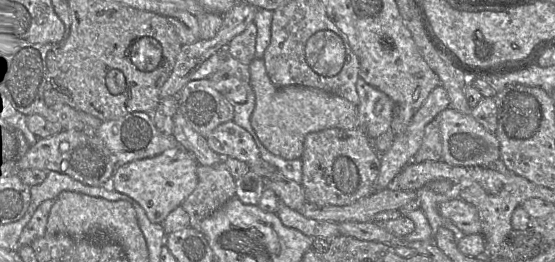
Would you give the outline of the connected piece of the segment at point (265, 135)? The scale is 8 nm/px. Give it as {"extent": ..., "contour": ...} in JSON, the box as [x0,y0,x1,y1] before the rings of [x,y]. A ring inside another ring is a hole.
{"extent":[248,57,358,160],"contour":[[[254,57],[248,67],[250,86],[255,94],[251,126],[260,142],[272,154],[286,160],[301,159],[308,134],[328,128],[358,128],[357,105],[348,100],[314,88],[277,87],[271,82],[262,58]]]}

